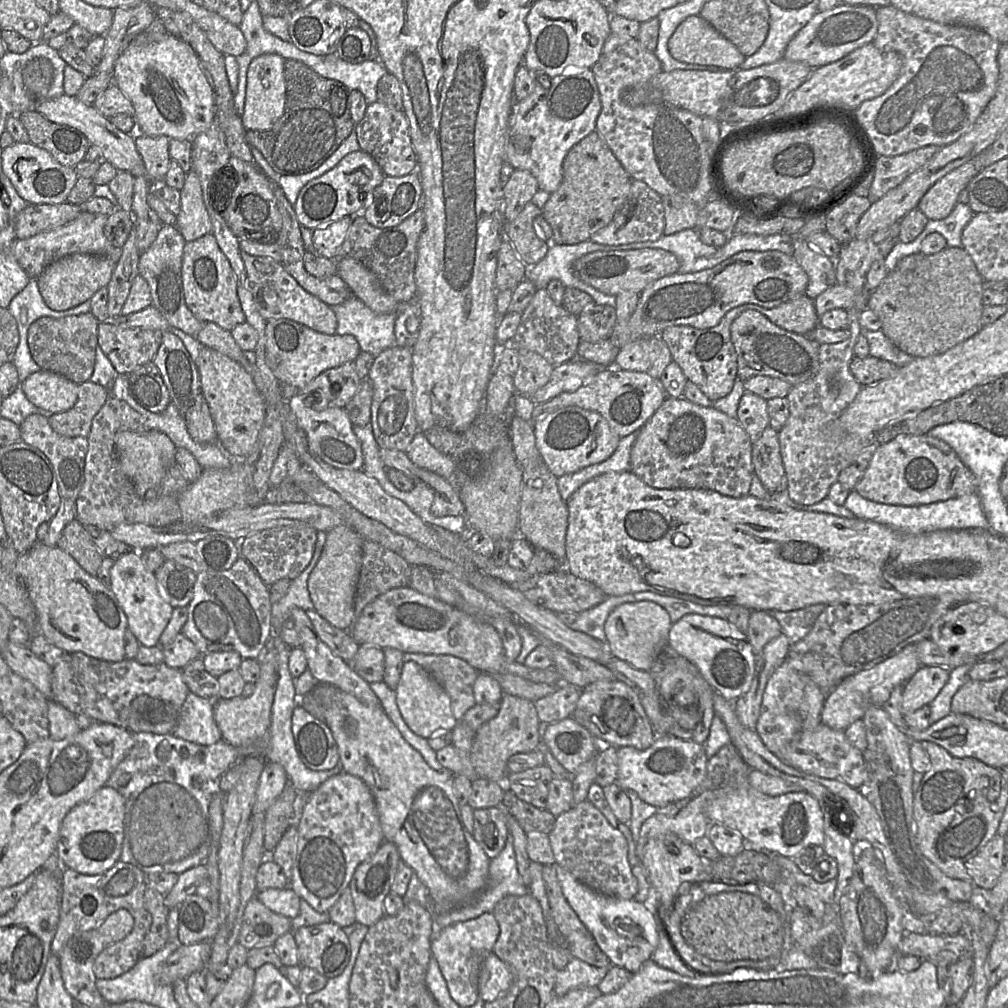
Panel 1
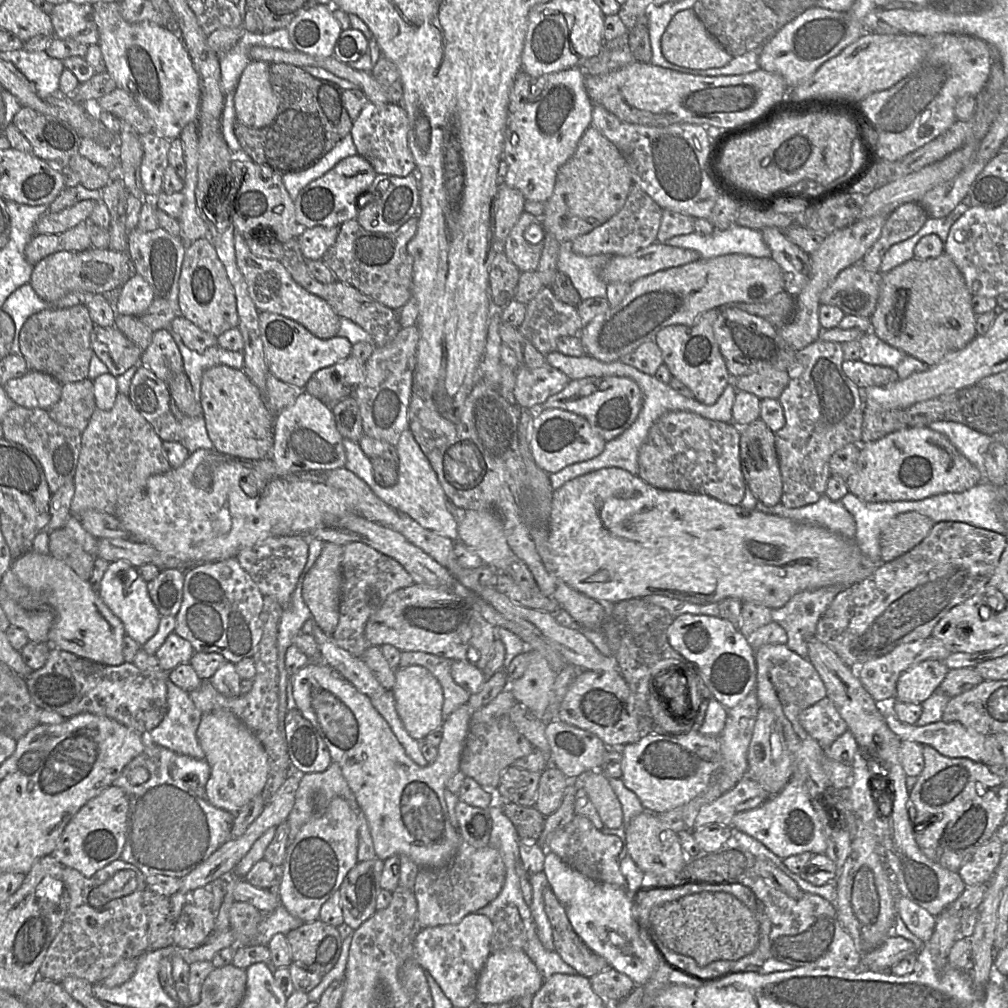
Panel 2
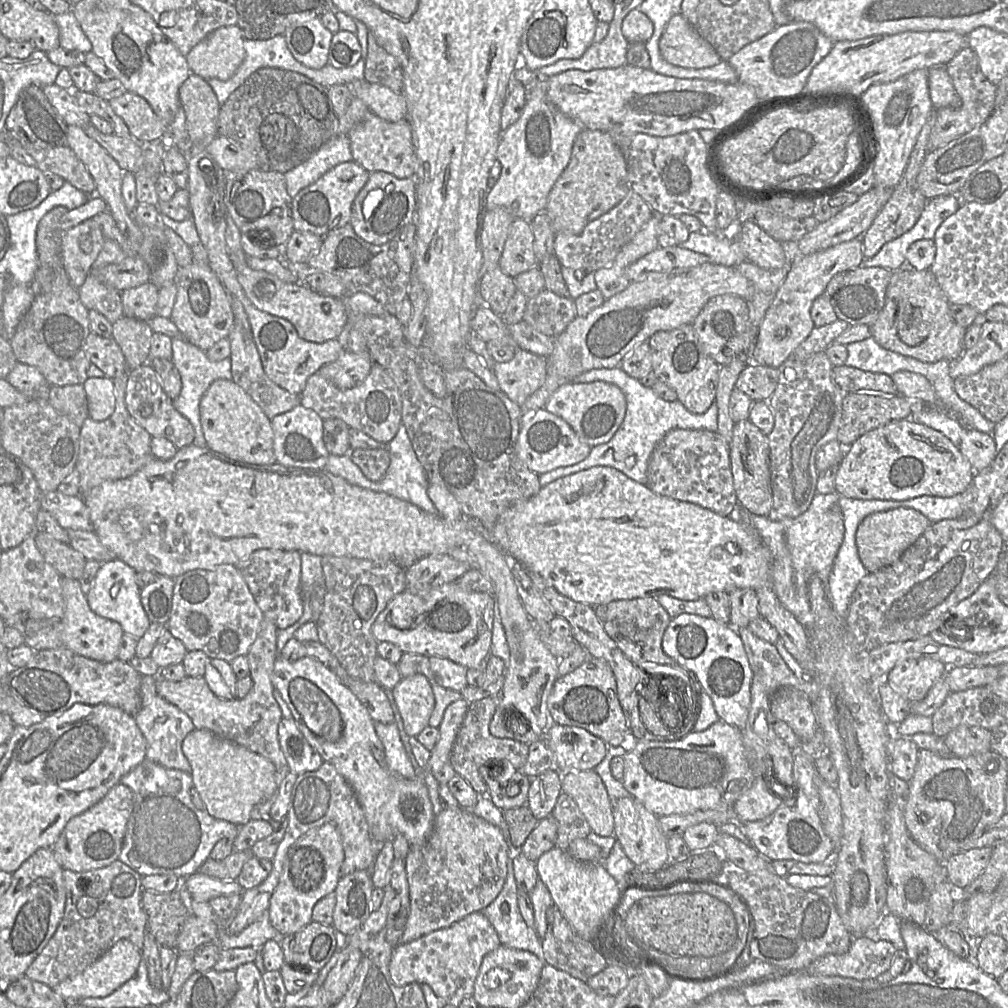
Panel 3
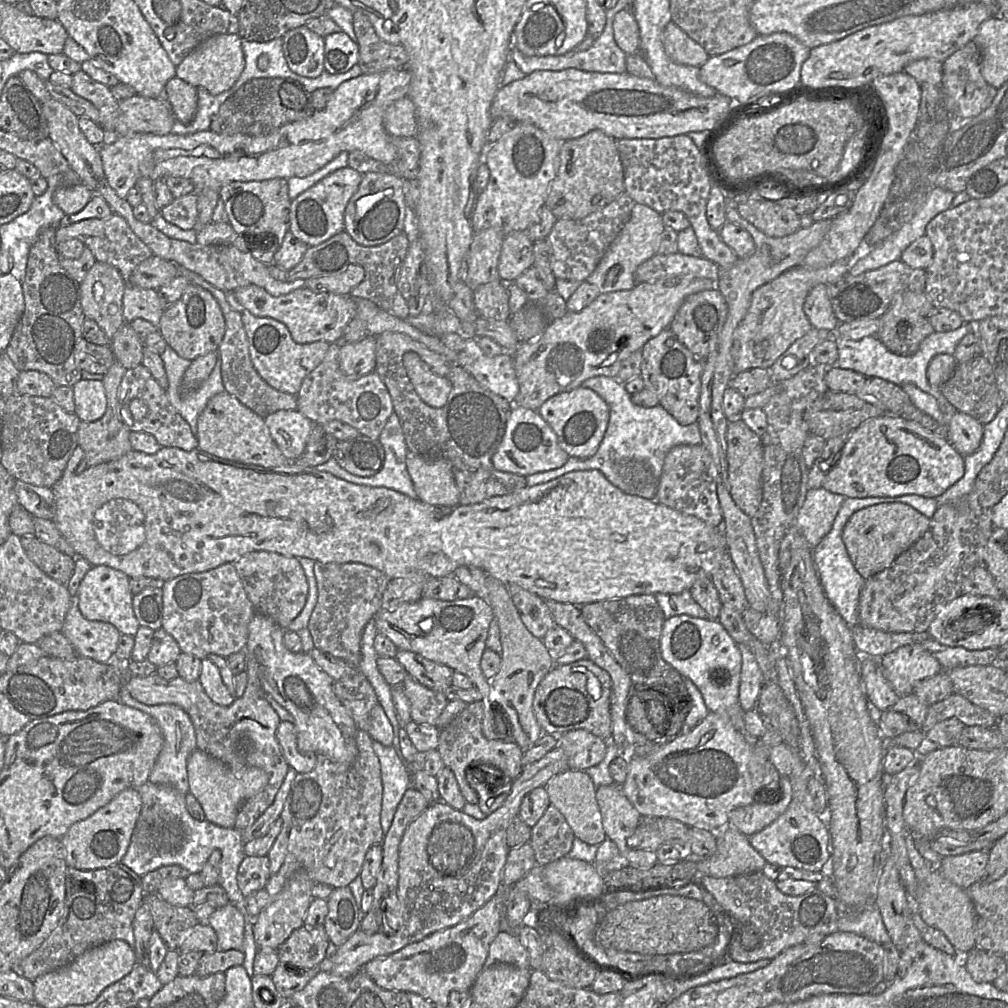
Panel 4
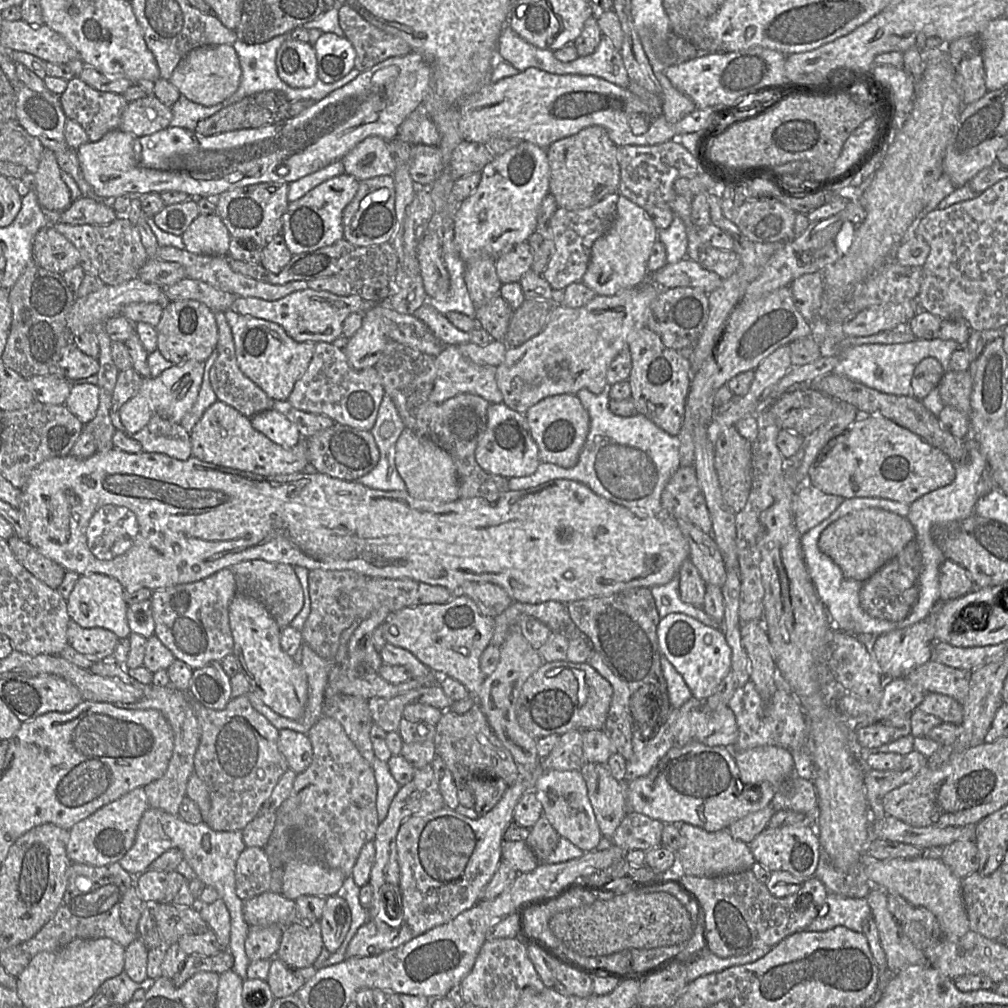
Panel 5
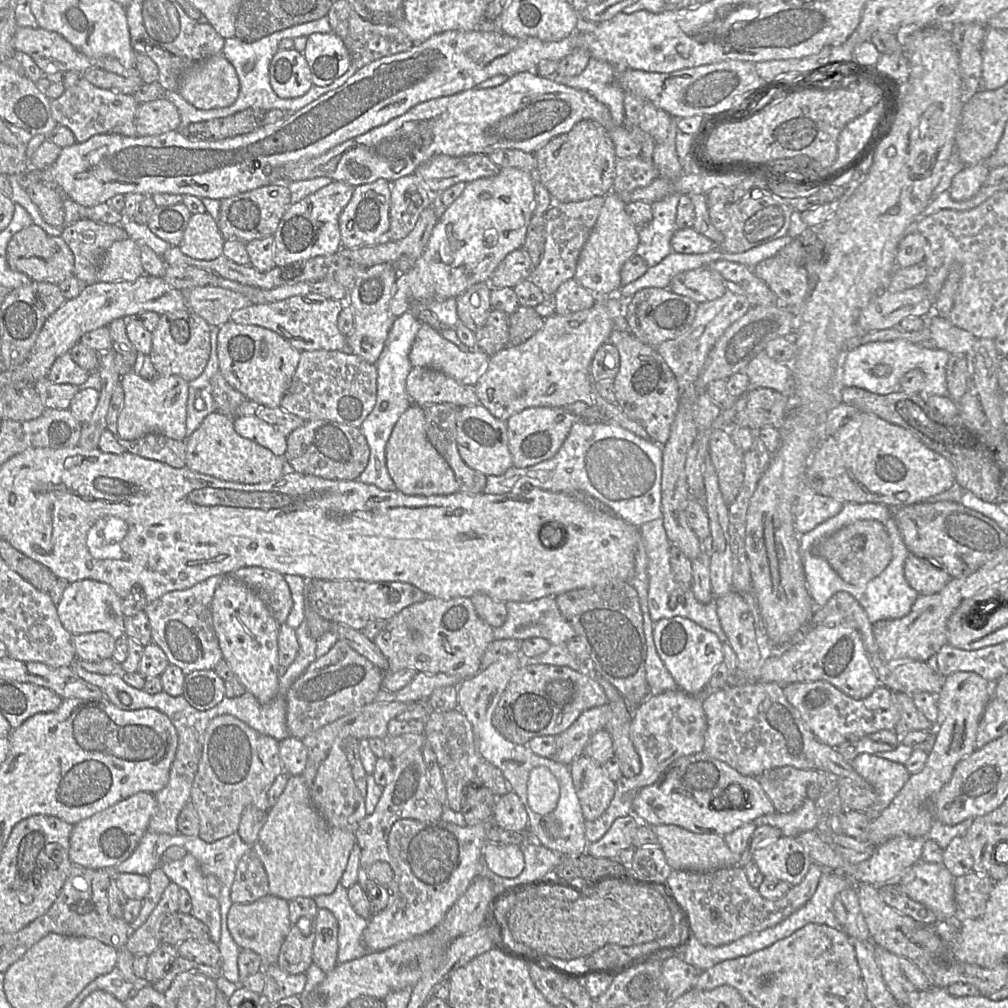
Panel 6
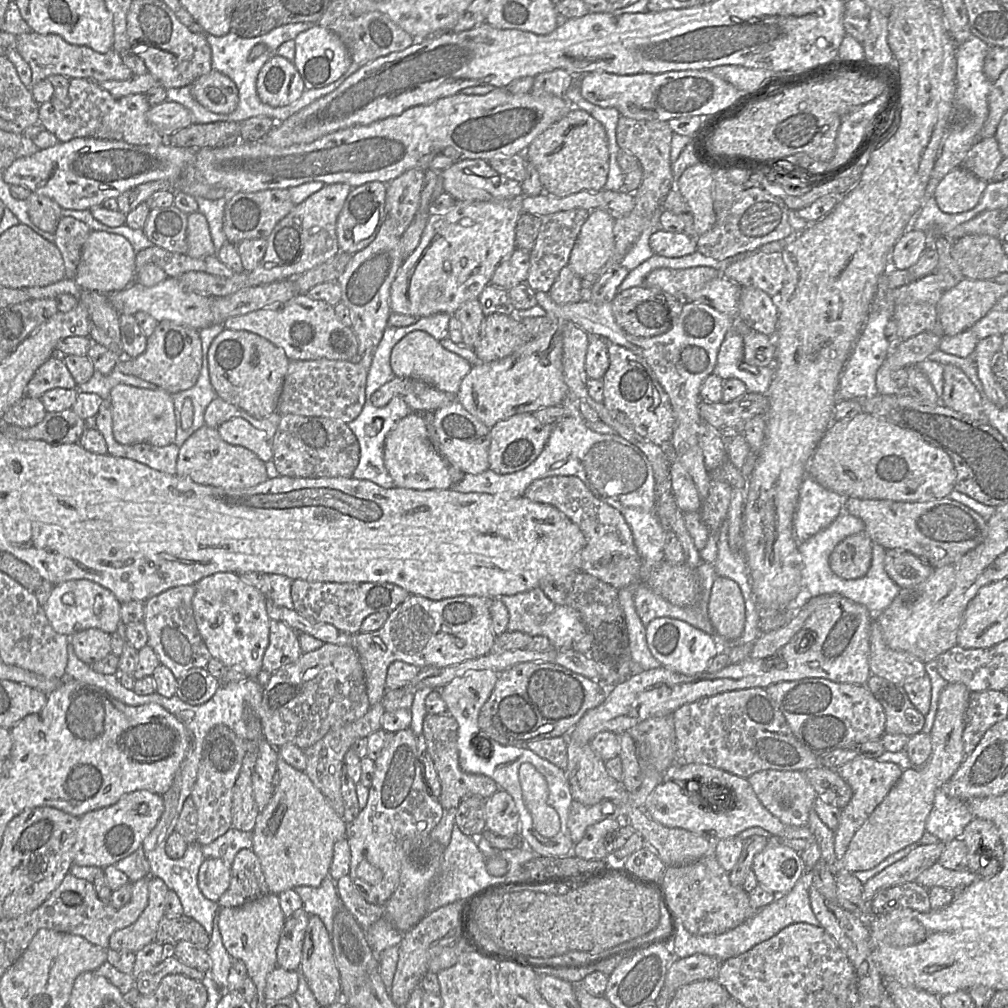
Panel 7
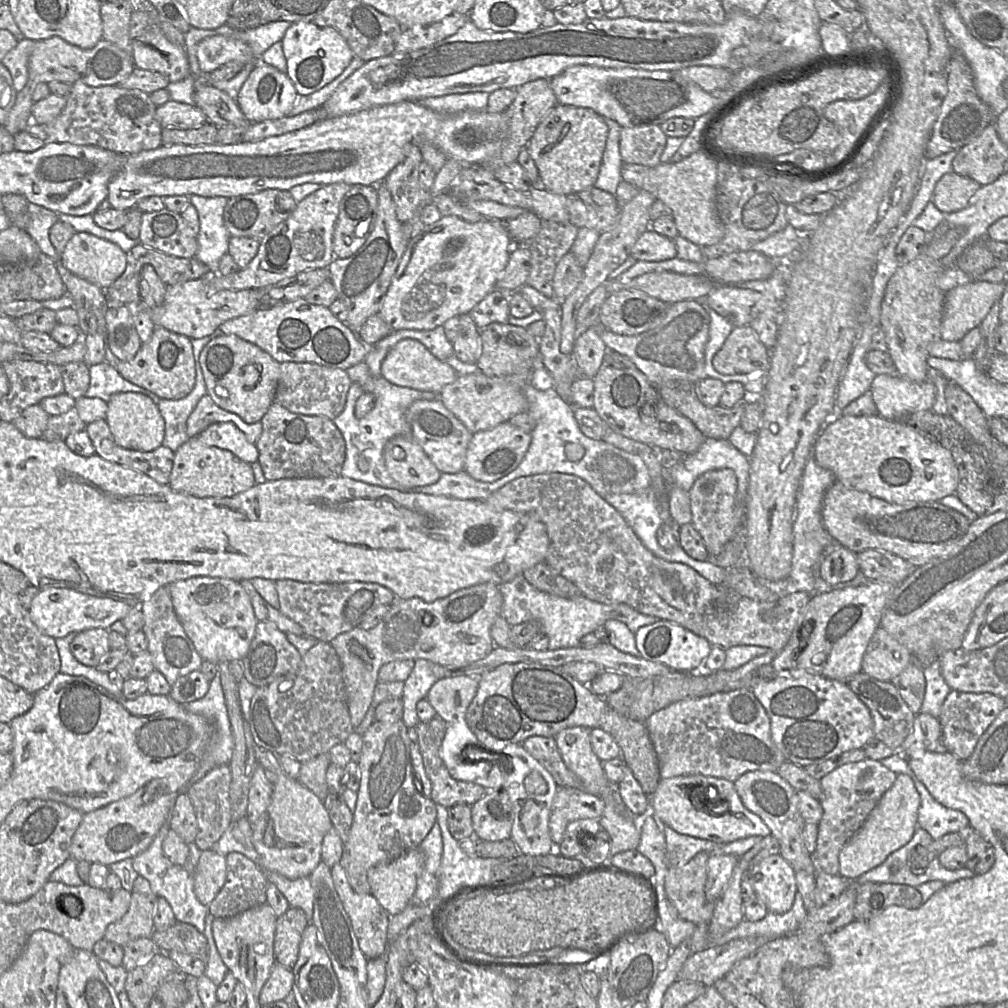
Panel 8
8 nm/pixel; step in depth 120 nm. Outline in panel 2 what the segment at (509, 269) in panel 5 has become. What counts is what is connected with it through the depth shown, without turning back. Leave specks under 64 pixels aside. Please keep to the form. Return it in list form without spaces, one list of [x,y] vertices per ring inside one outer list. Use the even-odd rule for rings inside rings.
[[[523,211],[504,242],[503,252],[521,273],[538,269],[543,241],[530,243],[525,239],[524,233],[530,225],[540,223],[541,218]]]

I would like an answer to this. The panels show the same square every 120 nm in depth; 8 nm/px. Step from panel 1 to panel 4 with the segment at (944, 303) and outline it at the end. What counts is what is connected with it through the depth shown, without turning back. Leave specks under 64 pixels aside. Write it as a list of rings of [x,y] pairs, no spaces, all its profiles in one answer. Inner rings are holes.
[[[900,292],[895,296],[886,312],[879,318],[876,336],[889,351],[902,356],[912,356],[919,349],[921,342],[935,332],[929,321],[933,308],[936,307],[932,305],[924,292]]]

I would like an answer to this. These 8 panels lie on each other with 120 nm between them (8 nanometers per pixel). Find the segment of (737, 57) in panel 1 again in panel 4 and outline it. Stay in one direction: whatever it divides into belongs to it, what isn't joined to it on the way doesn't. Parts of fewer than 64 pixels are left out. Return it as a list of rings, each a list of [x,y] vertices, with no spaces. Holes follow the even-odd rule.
[[[672,20],[664,28],[662,42],[667,55],[678,64],[701,67],[710,57]]]

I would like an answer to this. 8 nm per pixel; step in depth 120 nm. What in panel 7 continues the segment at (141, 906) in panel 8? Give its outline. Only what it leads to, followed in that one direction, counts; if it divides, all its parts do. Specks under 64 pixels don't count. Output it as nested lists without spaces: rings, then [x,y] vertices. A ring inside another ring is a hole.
[[[150,877],[147,906],[134,923],[110,936],[109,949],[137,952],[154,942],[158,924],[165,917],[165,898],[168,892],[169,888],[163,880]]]

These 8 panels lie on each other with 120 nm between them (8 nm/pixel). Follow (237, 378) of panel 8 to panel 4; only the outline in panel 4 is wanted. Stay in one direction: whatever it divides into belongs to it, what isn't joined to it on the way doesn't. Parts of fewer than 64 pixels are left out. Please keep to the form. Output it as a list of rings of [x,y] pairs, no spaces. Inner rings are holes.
[[[226,292],[225,295],[229,306],[241,315],[250,357],[259,375],[274,389],[297,396],[304,379],[325,358],[329,343],[317,341],[309,344],[298,344],[293,340],[288,328],[283,323],[273,318],[261,318],[252,315],[237,301],[234,292]]]

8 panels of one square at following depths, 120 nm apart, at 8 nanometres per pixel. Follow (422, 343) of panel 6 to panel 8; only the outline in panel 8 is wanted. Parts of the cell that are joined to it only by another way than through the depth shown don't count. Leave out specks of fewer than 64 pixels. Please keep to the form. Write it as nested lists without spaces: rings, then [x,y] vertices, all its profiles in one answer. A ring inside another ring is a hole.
[[[411,338],[399,341],[389,350],[382,362],[381,374],[391,383],[436,394],[458,378],[452,366],[436,358],[421,342]]]

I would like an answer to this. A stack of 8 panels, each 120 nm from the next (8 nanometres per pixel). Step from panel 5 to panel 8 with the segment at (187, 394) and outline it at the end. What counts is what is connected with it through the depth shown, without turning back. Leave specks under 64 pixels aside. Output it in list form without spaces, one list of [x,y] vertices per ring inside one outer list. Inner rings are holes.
[[[118,393],[111,397],[107,405],[106,421],[117,445],[143,452],[150,452],[162,446],[165,421],[150,398],[139,393]]]

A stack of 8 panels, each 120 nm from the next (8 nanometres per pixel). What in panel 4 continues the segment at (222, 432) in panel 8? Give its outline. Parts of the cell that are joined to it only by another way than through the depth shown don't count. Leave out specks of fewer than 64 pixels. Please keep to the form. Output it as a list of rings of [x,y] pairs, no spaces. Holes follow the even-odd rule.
[[[298,410],[278,411],[265,419],[271,437],[289,460],[300,458],[308,438],[316,426]]]

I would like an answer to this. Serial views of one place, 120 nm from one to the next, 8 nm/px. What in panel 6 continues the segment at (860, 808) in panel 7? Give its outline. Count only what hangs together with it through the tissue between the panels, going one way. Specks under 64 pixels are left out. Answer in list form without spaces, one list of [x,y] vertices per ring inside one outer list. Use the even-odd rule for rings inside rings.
[[[868,753],[858,755],[851,765],[876,794],[876,801],[865,812],[871,820],[890,805],[911,775],[903,764]]]

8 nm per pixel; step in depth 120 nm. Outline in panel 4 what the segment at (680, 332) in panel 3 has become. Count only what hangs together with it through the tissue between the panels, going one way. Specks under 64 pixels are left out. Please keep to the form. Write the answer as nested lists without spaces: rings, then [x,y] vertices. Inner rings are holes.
[[[669,329],[651,338],[641,349],[641,373],[644,389],[656,394],[659,405],[683,426],[697,422],[703,360],[697,359]]]

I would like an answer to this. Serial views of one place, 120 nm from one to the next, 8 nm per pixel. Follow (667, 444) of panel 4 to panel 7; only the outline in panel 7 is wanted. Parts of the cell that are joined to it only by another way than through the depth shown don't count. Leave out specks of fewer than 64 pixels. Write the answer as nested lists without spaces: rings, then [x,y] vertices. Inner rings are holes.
[[[564,401],[564,417],[553,425],[548,441],[539,456],[526,468],[498,474],[487,470],[480,474],[465,474],[451,489],[462,493],[485,493],[503,500],[523,496],[525,489],[535,480],[551,476],[576,476],[596,498],[619,510],[635,508],[655,512],[655,480],[653,469],[643,452],[615,434],[592,431],[572,403]]]

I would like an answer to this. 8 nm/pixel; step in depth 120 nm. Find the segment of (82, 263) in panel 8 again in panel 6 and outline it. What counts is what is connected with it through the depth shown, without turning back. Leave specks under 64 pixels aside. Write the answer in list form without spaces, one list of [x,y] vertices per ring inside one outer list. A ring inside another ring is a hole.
[[[132,239],[115,242],[100,264],[97,282],[133,282],[144,275],[140,246]]]

